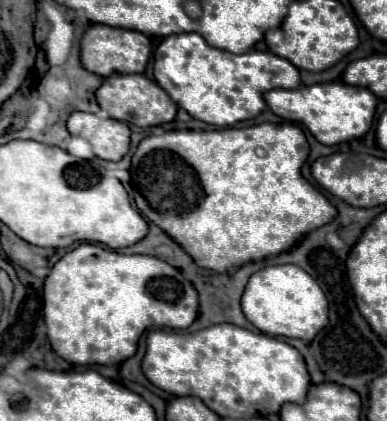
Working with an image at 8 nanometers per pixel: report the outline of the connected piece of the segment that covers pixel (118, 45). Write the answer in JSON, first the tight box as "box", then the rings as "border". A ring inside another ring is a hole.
{"box":[80,24,152,76],"border":[[[92,24],[80,42],[80,60],[82,66],[88,72],[94,72],[98,76],[112,76],[112,74],[136,74],[144,72],[146,64],[150,60],[152,44],[150,38],[136,30],[124,30],[124,28],[112,28],[104,24]]]}

